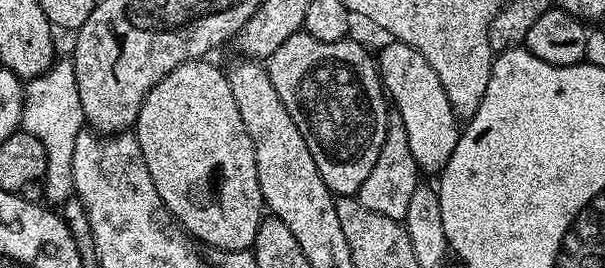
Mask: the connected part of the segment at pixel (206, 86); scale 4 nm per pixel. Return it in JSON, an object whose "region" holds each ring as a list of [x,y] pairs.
{"region":[[[191,59],[188,63],[178,65],[178,69],[174,69],[166,77],[162,77],[162,81],[158,81],[158,85],[154,85],[154,89],[150,89],[150,93],[144,99],[142,109],[138,113],[134,124],[134,134],[137,145],[142,149],[142,157],[146,157],[146,169],[150,169],[150,177],[154,181],[154,189],[158,189],[158,197],[164,202],[165,212],[193,240],[199,241],[201,244],[209,243],[209,248],[217,251],[243,251],[251,248],[256,242],[258,225],[262,218],[264,198],[258,185],[258,169],[254,161],[254,145],[250,141],[250,133],[246,133],[246,125],[242,125],[242,117],[238,114],[238,105],[234,102],[234,93],[230,93],[228,76],[221,68],[219,71],[214,64],[208,62],[204,59]]]}

